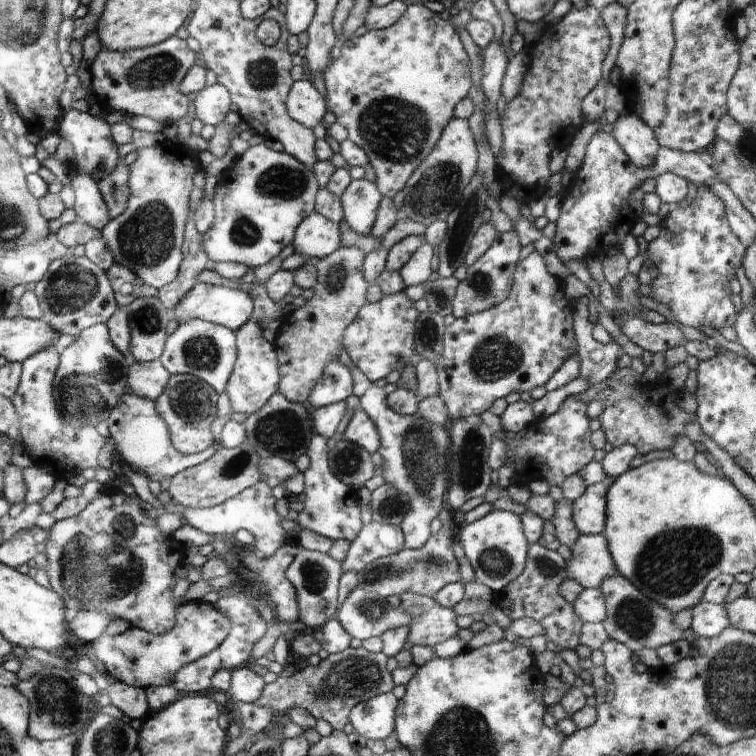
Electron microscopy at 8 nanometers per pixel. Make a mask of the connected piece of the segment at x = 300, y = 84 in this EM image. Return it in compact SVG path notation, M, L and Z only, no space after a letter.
M306 79L294 83L287 104L290 116L308 128L320 125L328 112L325 99Z

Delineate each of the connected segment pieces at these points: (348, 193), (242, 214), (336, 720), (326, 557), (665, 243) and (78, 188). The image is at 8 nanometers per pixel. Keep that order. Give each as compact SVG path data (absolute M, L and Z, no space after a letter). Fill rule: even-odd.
M364 178L352 179L339 197L345 213L344 219L356 234L370 235L382 197L377 184Z
M260 142L237 157L232 168L224 170L213 196L215 221L203 235L203 249L214 262L229 262L257 268L270 262L296 238L297 227L316 212L318 182L313 170L286 151L278 152Z
M348 647L342 652L330 653L318 665L309 665L293 676L277 676L277 680L264 685L260 698L254 704L270 707L278 723L286 718L289 710L303 708L316 720L324 719L334 730L342 731L350 720L350 710L356 704L390 692L395 687L388 660L383 652L371 653L362 647Z
M299 547L294 560L284 570L284 576L294 585L297 601L300 605L298 620L304 622L308 631L313 631L330 619L334 619L338 612L338 582L342 575L341 563L334 560L328 553L309 551Z
M698 188L692 202L680 200L660 221L659 227L659 236L649 242L647 250L647 258L650 258L658 269L658 276L649 284L652 289L649 297L655 302L663 302L674 320L683 326L734 327L737 322L736 310L732 306L730 294L726 292L726 286L730 278L736 274L736 270L742 268L750 248L749 245L742 244L741 239L733 232L726 213L725 202L711 188Z
M78 174L74 180L76 194L75 212L78 217L102 230L111 219L107 204L98 190L98 181L88 174Z

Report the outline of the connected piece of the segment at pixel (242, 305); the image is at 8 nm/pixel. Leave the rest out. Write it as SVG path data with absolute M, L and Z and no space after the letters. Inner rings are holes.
M197 282L194 288L174 306L174 320L178 324L186 320L202 319L214 324L220 324L226 328L237 331L248 323L253 310L253 302L249 293L241 290L234 290L223 285L213 285Z

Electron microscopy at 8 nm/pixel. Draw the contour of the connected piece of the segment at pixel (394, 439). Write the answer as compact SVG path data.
M370 386L359 398L364 411L369 413L381 435L380 455L383 459L384 482L410 499L408 510L399 528L404 534L405 549L419 549L429 542L432 514L440 512L446 492L446 452L453 450L453 440L446 434L446 424L430 424L422 416L401 415L388 407L387 395L378 386Z

